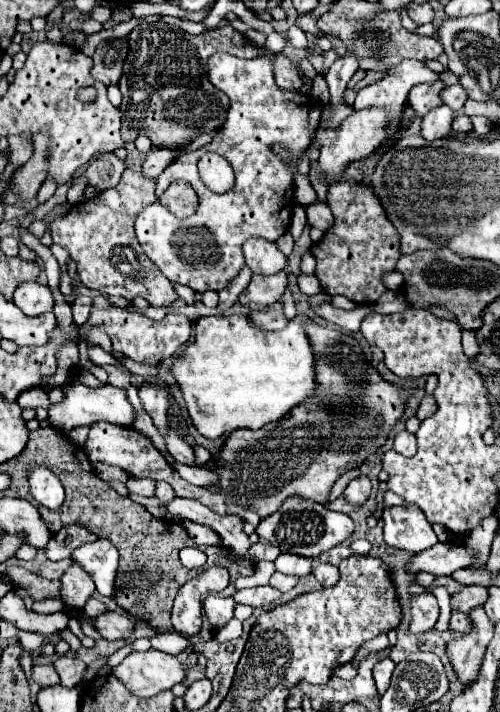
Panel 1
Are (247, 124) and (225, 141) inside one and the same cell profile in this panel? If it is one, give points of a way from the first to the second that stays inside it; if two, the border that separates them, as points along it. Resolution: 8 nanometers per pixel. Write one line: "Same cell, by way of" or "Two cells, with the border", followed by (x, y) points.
Same cell, by way of (238, 137)

